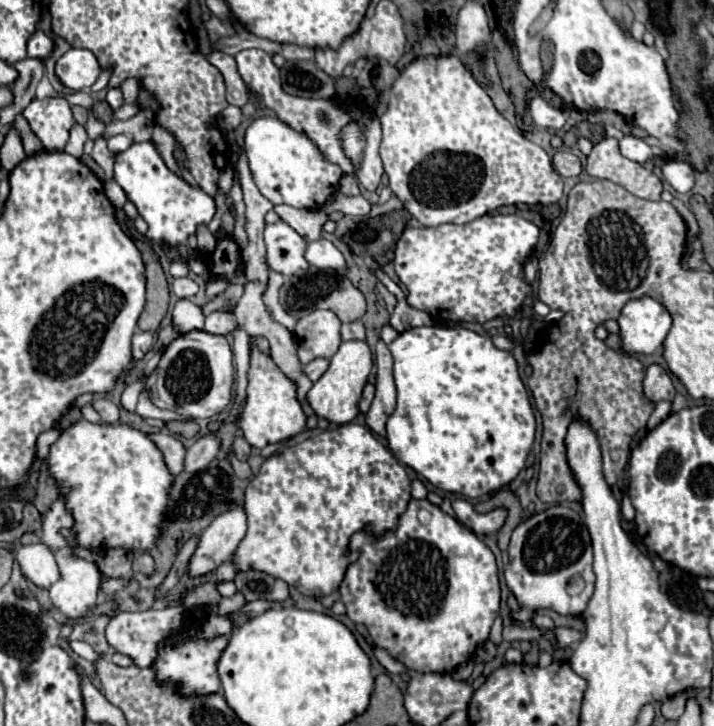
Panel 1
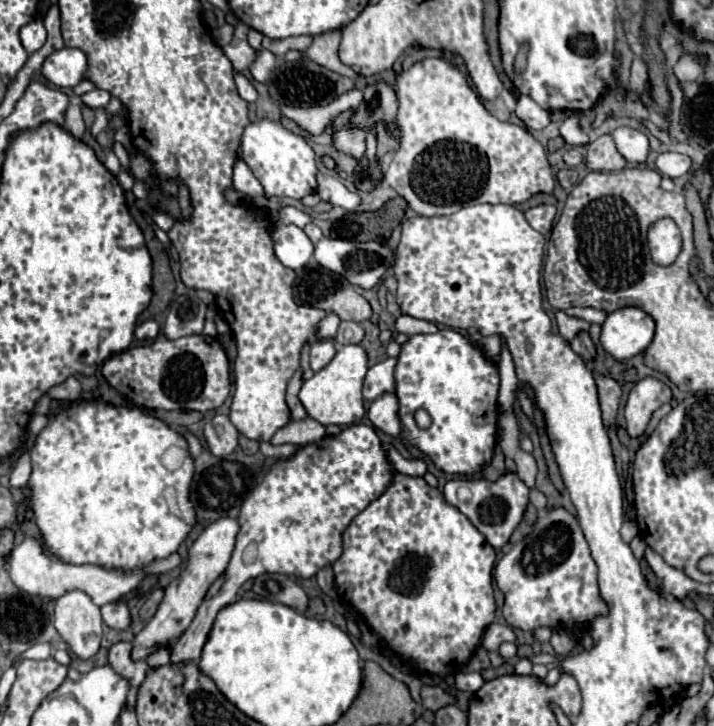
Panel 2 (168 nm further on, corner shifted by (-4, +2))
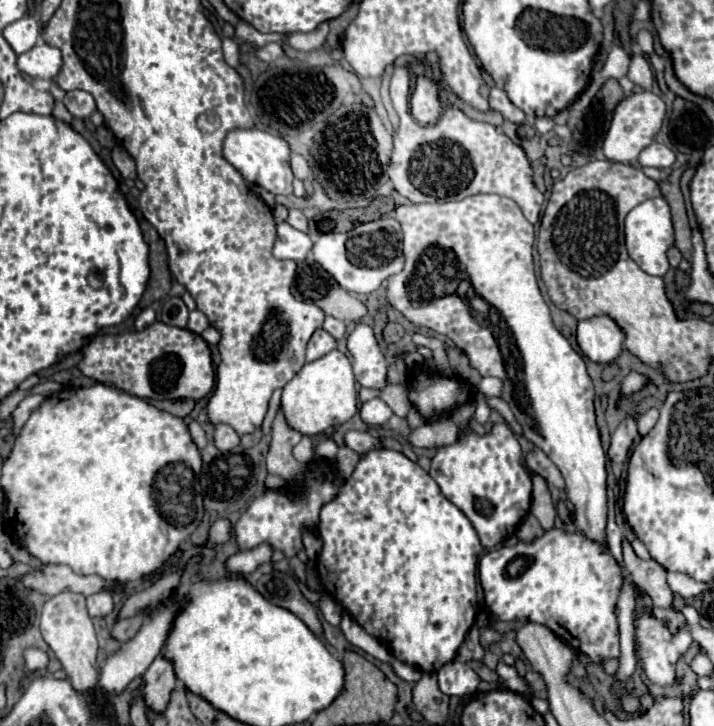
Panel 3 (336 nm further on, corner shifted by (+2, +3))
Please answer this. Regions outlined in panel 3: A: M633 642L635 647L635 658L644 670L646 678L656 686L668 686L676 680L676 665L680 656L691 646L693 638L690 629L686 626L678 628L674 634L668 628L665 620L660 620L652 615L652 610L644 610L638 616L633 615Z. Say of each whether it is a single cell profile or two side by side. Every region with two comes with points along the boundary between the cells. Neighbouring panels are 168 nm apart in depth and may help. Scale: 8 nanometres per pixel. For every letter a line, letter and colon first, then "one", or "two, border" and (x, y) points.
A: one

